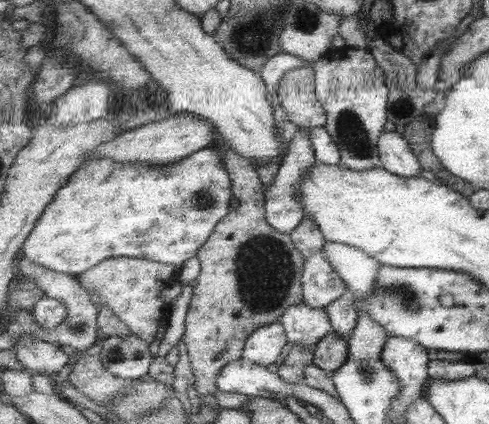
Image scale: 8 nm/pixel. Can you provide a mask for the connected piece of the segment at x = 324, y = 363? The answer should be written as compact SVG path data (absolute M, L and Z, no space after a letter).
M332 332L325 336L317 346L314 363L334 374L338 368L342 368L348 362L349 358L349 341L338 332Z

